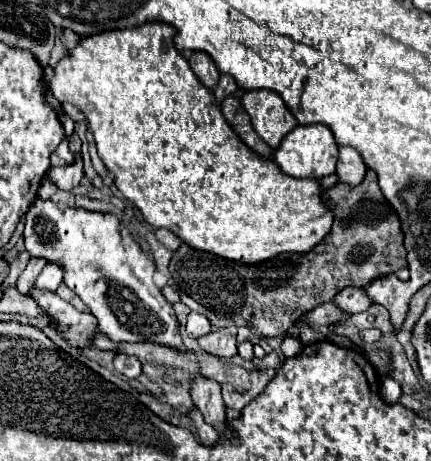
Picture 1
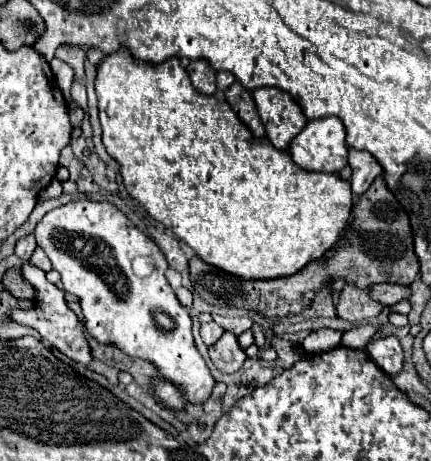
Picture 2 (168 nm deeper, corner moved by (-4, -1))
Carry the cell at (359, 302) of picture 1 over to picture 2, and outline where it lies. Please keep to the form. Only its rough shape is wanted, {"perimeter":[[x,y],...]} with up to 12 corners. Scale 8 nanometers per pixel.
{"perimeter":[[380,283],[370,287],[370,297],[394,305],[410,297],[410,287]]}

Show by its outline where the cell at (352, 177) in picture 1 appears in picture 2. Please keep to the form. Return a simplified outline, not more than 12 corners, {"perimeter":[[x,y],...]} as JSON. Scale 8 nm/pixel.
{"perimeter":[[350,149],[352,191],[364,193],[382,173],[368,151]]}

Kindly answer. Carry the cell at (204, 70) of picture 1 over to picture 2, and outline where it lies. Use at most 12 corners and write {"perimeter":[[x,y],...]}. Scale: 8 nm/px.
{"perimeter":[[206,59],[186,67],[192,85],[216,93],[216,71]]}

